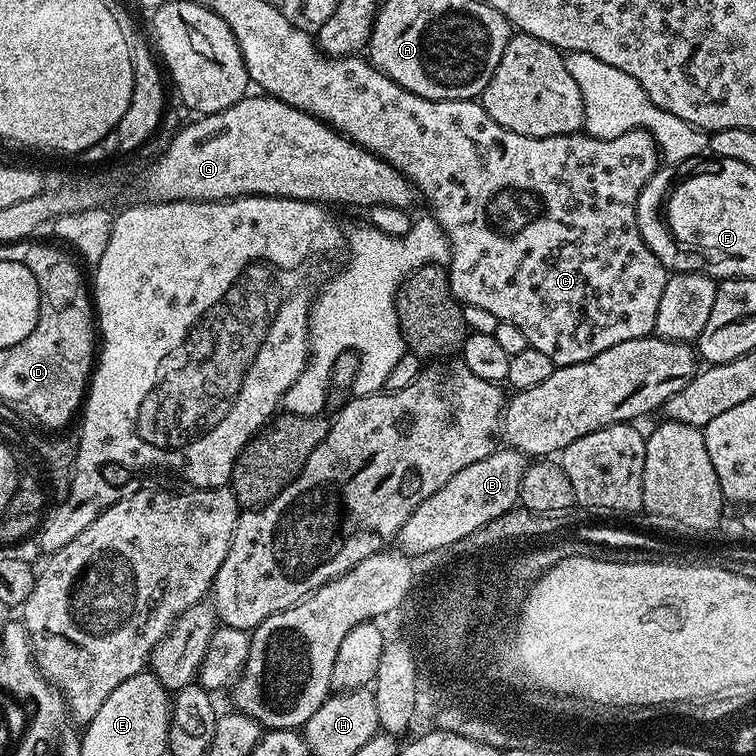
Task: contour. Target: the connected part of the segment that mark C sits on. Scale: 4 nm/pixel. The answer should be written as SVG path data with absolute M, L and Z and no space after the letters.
M479 99L444 100L444 126L446 130L432 130L432 136L426 136L426 154L422 154L422 160L404 177L416 185L417 193L428 203L427 211L440 224L449 240L451 257L446 264L446 278L462 305L489 311L501 325L513 324L528 339L525 341L531 347L542 350L542 354L546 354L546 358L553 360L557 366L586 362L602 354L602 350L618 346L618 342L630 342L655 333L658 304L670 273L654 250L646 246L636 221L638 194L662 164L660 150L650 133L636 128L609 140L587 134L530 138L526 134L514 134L514 130L506 130L506 126L498 126L498 122L486 114Z

